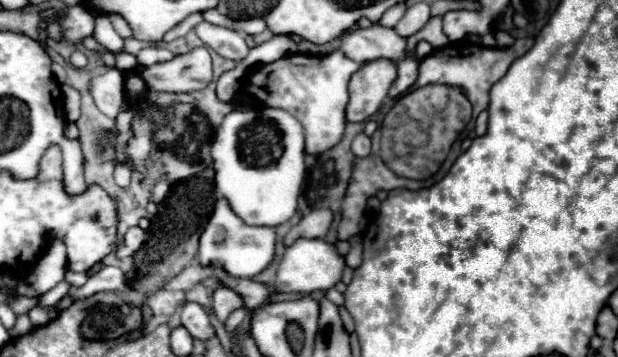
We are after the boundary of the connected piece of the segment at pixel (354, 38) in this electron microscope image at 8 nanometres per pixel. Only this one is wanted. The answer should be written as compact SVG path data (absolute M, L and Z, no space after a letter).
M370 25L366 29L346 31L340 37L340 51L360 65L374 59L400 61L406 57L406 39L390 27Z

